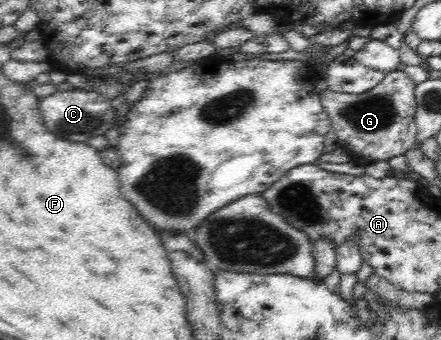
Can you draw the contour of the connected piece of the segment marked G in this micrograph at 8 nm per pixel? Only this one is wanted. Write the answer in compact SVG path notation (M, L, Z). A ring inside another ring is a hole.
M392 71L374 89L350 95L328 91L320 97L320 103L330 120L332 131L336 133L340 147L354 159L364 163L372 160L386 160L394 155L404 154L415 142L416 125L416 83L404 71Z

